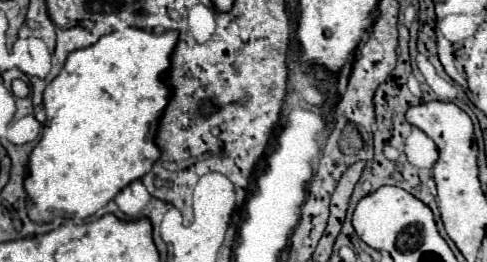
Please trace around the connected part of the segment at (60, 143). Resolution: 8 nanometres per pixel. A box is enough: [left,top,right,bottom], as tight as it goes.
[25,28,177,222]

